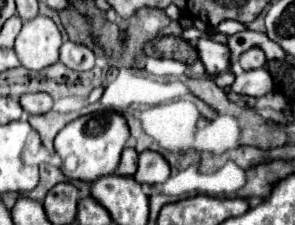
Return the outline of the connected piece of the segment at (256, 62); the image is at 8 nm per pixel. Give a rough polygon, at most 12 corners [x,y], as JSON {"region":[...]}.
{"region":[[252,46],[240,56],[244,70],[266,66],[262,48]]}

